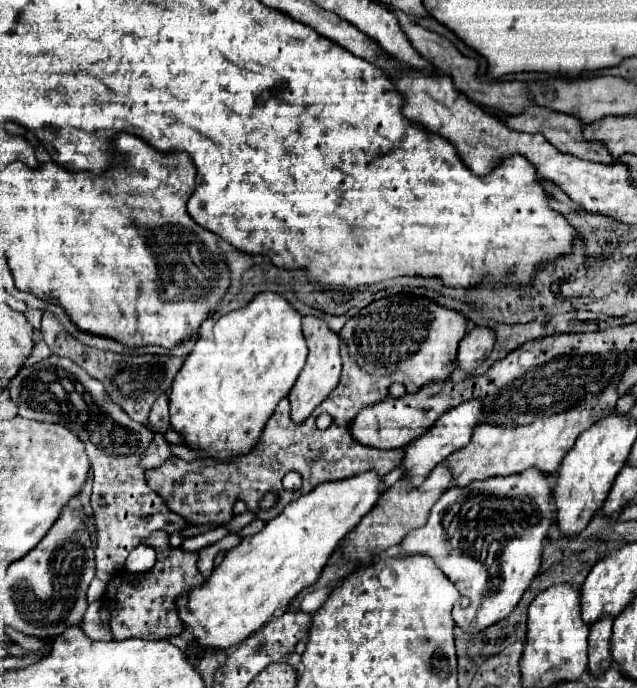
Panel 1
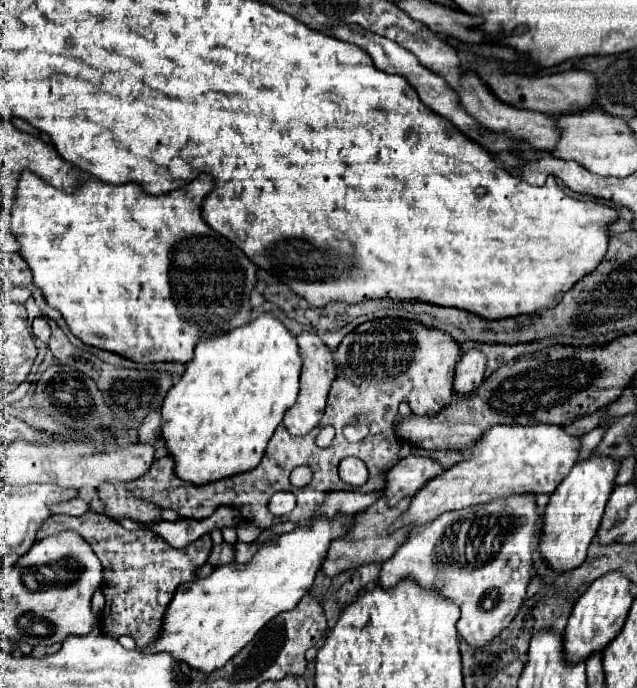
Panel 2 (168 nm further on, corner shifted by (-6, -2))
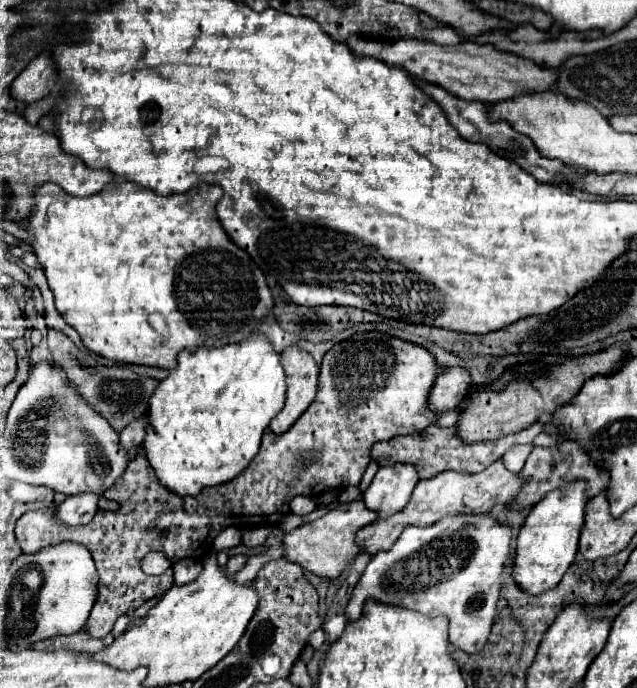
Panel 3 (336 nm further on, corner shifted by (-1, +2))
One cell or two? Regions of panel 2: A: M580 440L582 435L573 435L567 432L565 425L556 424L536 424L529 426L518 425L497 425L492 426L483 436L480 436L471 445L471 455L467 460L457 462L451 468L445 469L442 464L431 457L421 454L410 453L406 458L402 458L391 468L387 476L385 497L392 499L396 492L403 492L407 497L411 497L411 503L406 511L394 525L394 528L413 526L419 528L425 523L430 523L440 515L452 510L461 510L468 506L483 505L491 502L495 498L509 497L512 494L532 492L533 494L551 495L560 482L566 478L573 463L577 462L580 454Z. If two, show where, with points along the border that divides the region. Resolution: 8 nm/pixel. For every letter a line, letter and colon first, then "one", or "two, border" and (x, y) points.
A: two, border (445, 471), (432, 477), (412, 498)

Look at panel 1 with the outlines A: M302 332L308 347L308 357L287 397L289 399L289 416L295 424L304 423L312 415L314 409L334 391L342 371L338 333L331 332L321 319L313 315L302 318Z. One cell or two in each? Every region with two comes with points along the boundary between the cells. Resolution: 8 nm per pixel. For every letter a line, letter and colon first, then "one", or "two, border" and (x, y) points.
A: one

